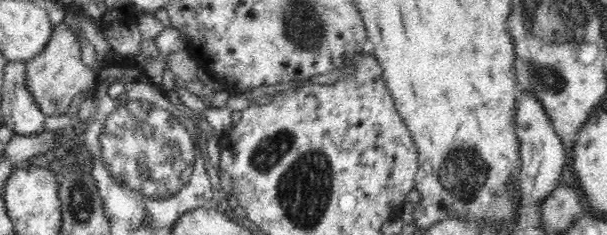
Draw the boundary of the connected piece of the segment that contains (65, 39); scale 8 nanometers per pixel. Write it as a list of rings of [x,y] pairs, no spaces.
[[[65,22],[54,26],[43,52],[26,64],[25,74],[31,96],[45,116],[67,114],[73,96],[89,88],[95,89],[97,80],[97,73],[82,61],[79,35],[75,35]]]

